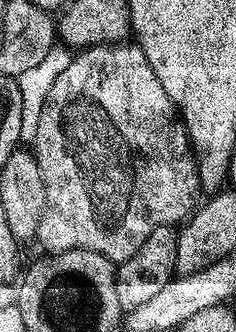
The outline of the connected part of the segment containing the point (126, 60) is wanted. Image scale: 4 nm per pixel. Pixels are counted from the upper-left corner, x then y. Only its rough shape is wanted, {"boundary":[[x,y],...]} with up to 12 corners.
{"boundary":[[136,43],[78,51],[32,151],[36,243],[122,264],[201,183]]}

